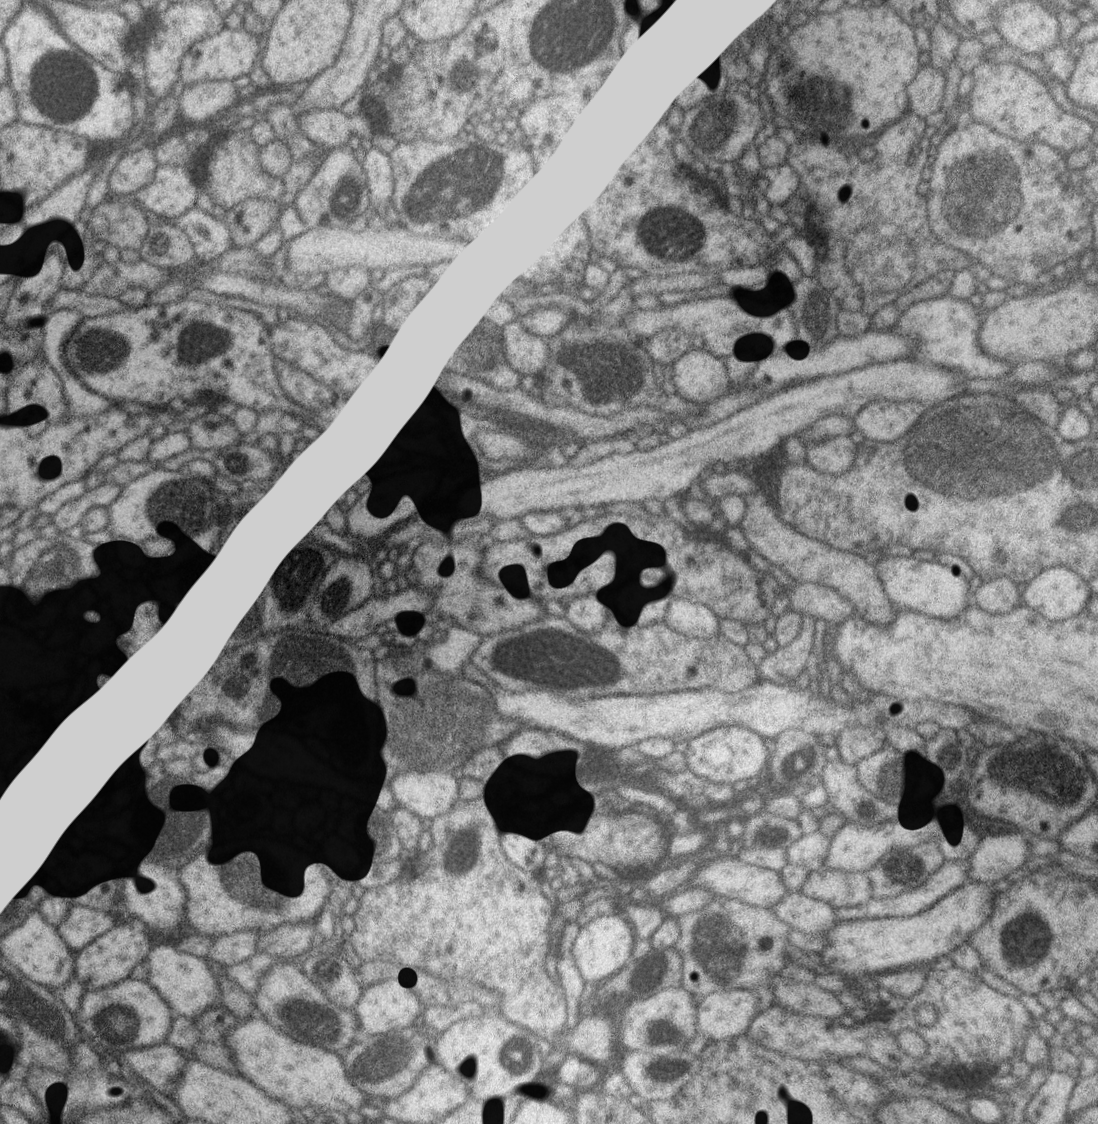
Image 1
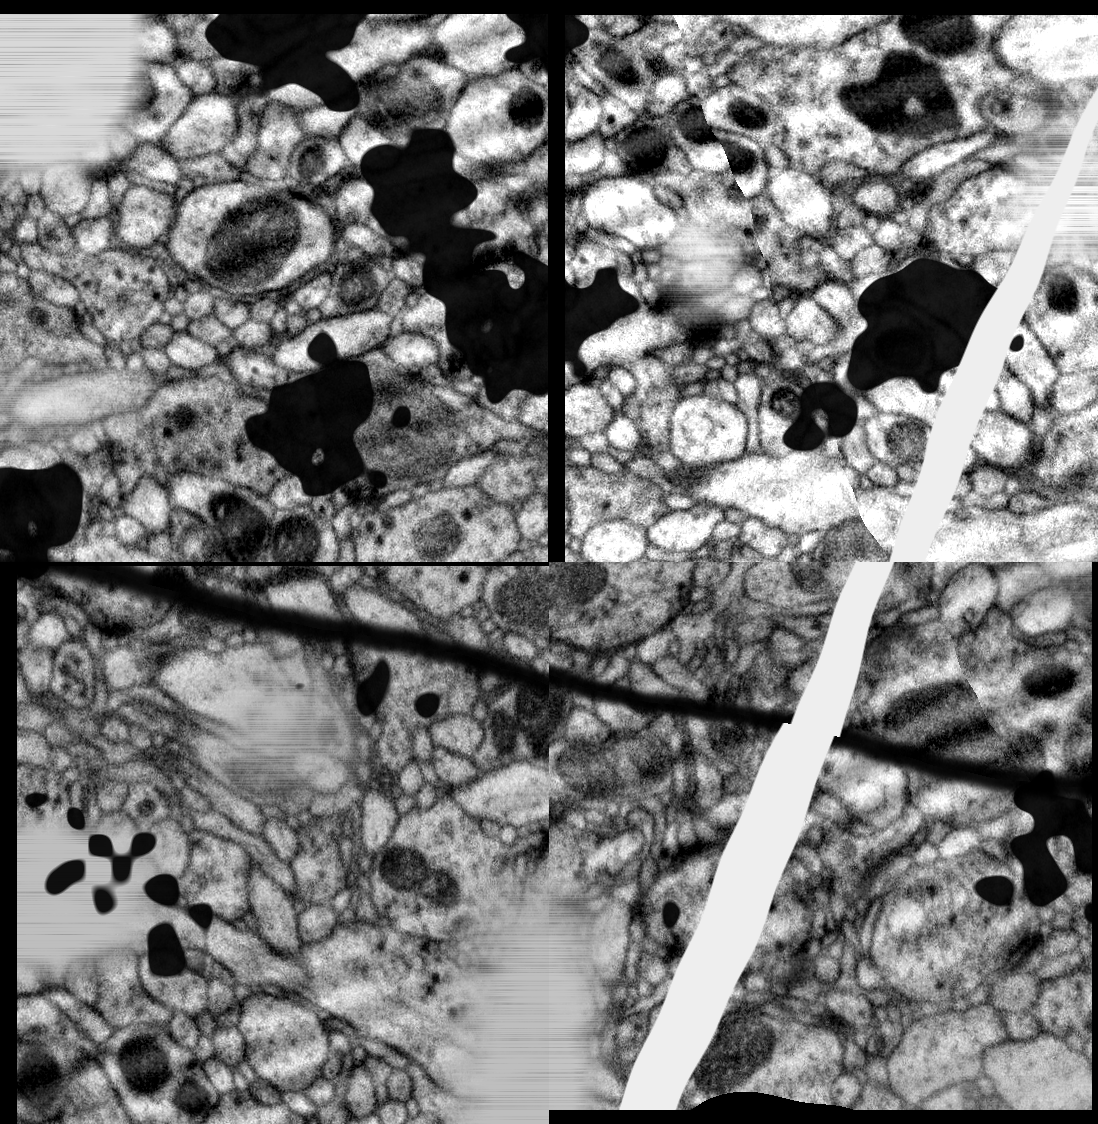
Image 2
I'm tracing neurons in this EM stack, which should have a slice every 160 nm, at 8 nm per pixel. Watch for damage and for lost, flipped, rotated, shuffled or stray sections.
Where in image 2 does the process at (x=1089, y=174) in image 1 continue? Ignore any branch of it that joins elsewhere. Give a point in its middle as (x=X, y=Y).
(x=1016, y=994)

